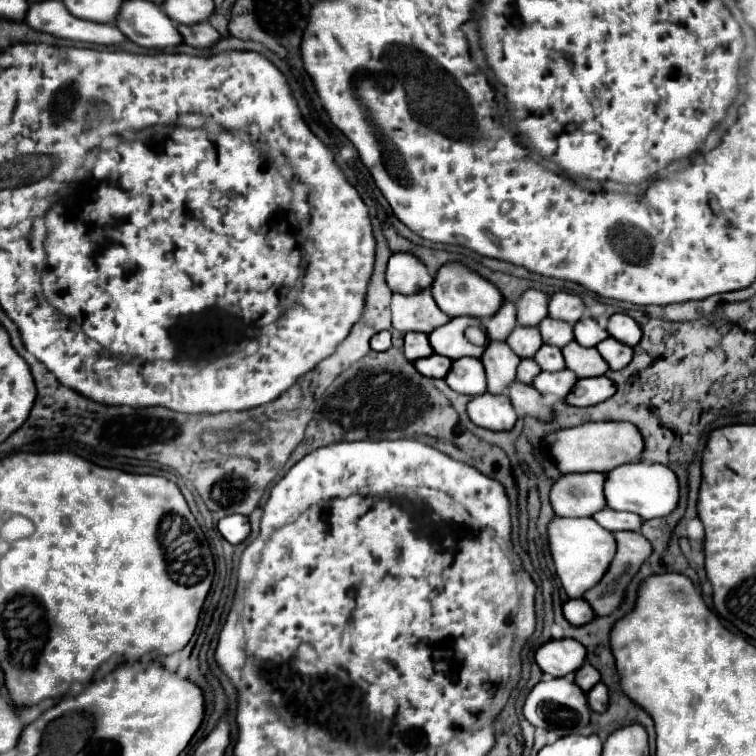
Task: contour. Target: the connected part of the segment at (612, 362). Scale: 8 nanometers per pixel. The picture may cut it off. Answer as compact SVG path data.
M608 337L606 341L600 341L600 343L596 345L596 349L602 353L602 357L606 359L606 363L608 363L610 369L614 369L614 371L626 367L626 365L632 361L632 355L634 355L632 347L628 347L628 345L624 345L624 343L616 341L614 337Z

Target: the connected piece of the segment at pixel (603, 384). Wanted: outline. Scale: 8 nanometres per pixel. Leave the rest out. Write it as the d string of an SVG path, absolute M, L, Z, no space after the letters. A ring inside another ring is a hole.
M588 377L588 379L578 379L574 389L568 393L564 399L572 407L590 407L596 403L606 401L616 393L614 383L608 377Z

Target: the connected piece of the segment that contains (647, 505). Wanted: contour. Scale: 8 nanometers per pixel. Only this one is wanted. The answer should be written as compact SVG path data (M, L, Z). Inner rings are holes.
M630 461L606 473L604 497L606 505L614 511L630 511L640 515L642 519L656 519L672 513L672 509L678 505L678 479L674 471L668 469L666 465Z

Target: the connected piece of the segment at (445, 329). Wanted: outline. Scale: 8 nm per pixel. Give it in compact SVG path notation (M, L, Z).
M454 317L446 325L440 325L430 333L430 345L434 353L450 357L452 361L460 357L480 357L484 353L484 347L472 345L464 337L464 329L468 325L480 325L482 321L476 317Z

